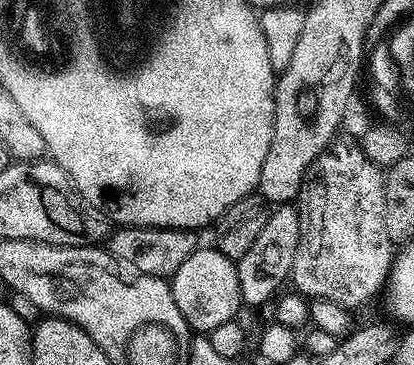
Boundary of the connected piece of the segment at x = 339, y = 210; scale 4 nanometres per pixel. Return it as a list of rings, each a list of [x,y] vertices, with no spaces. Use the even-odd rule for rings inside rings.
[[[341,142],[330,143],[313,163],[299,196],[301,236],[291,283],[310,300],[326,299],[353,309],[386,286],[395,244],[387,233],[382,168],[373,164],[356,142]]]

